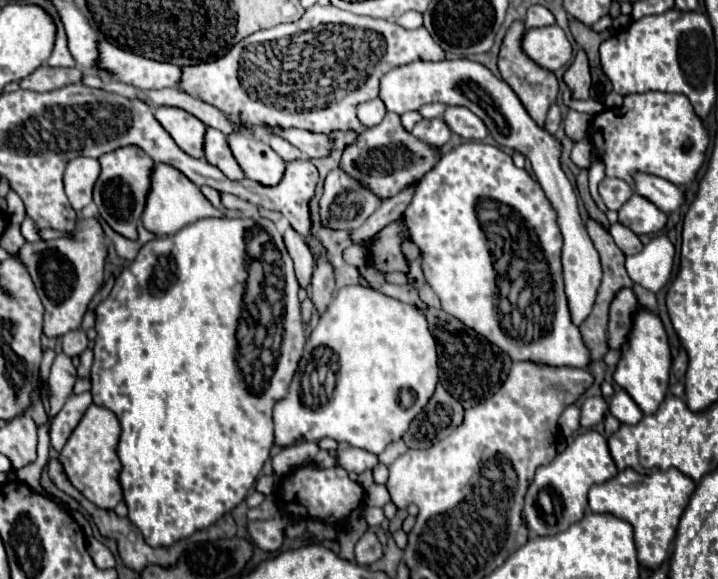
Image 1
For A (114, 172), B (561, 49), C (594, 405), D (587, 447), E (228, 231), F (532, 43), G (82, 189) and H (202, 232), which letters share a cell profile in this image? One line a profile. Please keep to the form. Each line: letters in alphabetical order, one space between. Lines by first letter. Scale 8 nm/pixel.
A
B F
C
D
E H
G

